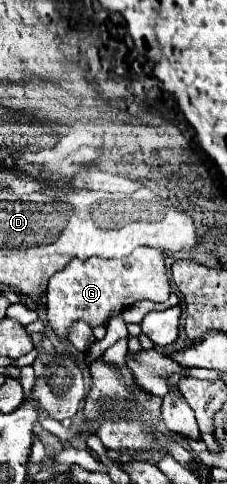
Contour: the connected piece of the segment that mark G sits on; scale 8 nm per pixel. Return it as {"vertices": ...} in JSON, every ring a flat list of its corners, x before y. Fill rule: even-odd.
{"vertices":[[139,246,133,250,133,254,119,258,119,260,103,260,103,258,87,258,87,260,79,260,73,258,63,270,55,272,49,280,47,286,47,294,45,294,45,310,47,310,47,322,51,326,51,330,59,336,61,342,69,340,69,328,77,322,83,320,87,322,91,328,95,326,105,326,109,322,109,318,117,316,119,312,123,312,127,306,131,306,133,302,139,300,151,300,151,302,165,302,169,298,171,292,171,282,167,276,167,268,163,264,163,256,161,250,151,248,151,246]]}

